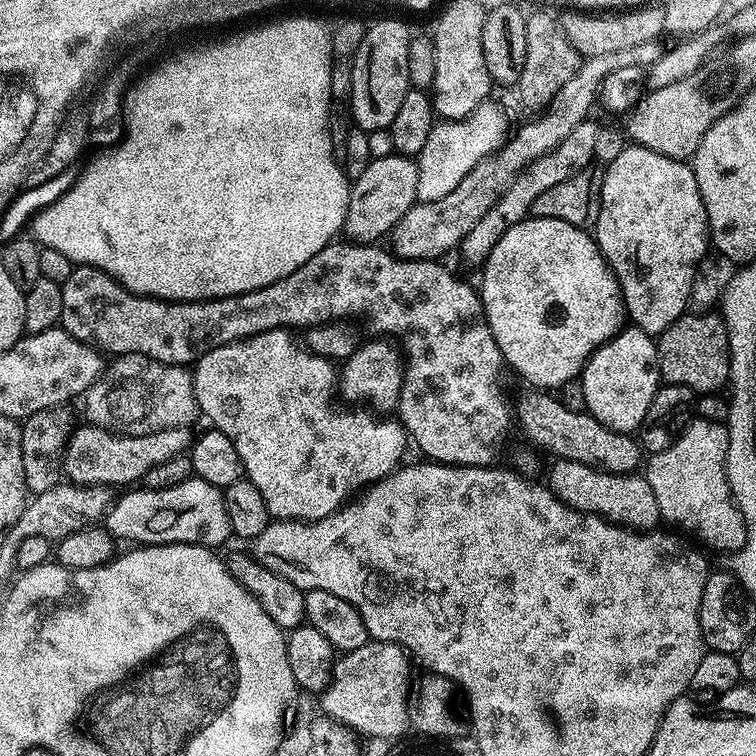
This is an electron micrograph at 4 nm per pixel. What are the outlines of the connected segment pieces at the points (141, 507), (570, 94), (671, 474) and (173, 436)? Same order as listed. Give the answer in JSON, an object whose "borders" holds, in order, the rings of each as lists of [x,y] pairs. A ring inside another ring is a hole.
{"borders":[[[[189,478],[162,490],[136,486],[125,492],[128,492],[125,496],[115,497],[106,513],[106,527],[117,541],[136,540],[132,542],[140,546],[200,544],[216,550],[232,536],[224,493],[210,486],[210,482]]],[[[659,43],[643,44],[642,46],[630,46],[626,50],[618,50],[614,54],[598,54],[587,57],[581,63],[580,69],[573,78],[562,86],[555,94],[554,99],[549,103],[546,110],[541,111],[529,124],[524,124],[505,141],[503,147],[496,153],[488,156],[482,162],[470,170],[470,174],[460,176],[457,184],[449,190],[445,196],[437,200],[424,200],[413,204],[406,214],[402,214],[400,221],[390,233],[390,248],[395,255],[402,260],[434,260],[439,261],[448,251],[459,249],[460,243],[474,230],[478,218],[486,214],[504,195],[505,190],[510,186],[516,175],[524,169],[534,158],[541,157],[549,152],[574,130],[574,126],[581,124],[583,120],[589,119],[588,111],[592,103],[597,103],[601,95],[606,78],[614,74],[616,70],[627,68],[647,69],[662,55],[662,48]]],[[[697,417],[684,426],[670,447],[647,459],[644,477],[654,490],[665,523],[676,524],[714,549],[731,554],[745,544],[746,532],[744,519],[729,486],[728,454],[727,425]]],[[[85,423],[83,425],[84,428],[77,427],[75,431],[73,431],[72,436],[68,439],[68,447],[64,450],[64,467],[62,469],[63,475],[67,477],[71,483],[74,484],[103,484],[105,486],[113,486],[112,484],[128,484],[124,486],[132,486],[137,482],[143,481],[144,475],[146,475],[149,470],[154,470],[154,466],[158,466],[158,462],[166,462],[170,458],[174,458],[175,456],[183,456],[185,453],[191,449],[192,442],[194,439],[194,432],[191,427],[186,428],[171,428],[170,430],[158,430],[154,434],[142,434],[141,436],[116,436],[112,432],[107,432],[106,430],[102,430],[101,428],[95,428],[90,423]]]]}

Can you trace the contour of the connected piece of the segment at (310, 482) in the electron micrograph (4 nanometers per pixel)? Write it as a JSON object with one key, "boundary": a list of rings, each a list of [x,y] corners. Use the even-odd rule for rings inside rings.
{"boundary":[[[279,328],[210,350],[191,369],[194,394],[201,413],[208,415],[207,423],[234,442],[246,479],[254,482],[262,498],[266,498],[269,517],[321,520],[341,507],[352,491],[363,490],[396,471],[405,459],[404,447],[409,447],[410,441],[399,419],[377,418],[364,410],[339,412],[332,405],[338,388],[333,361],[305,351],[297,341],[292,341],[292,336],[291,331]]]}

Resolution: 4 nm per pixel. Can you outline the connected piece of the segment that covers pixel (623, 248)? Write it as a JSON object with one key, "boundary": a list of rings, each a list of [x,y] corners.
{"boundary":[[[626,146],[604,168],[600,209],[594,239],[620,284],[627,319],[647,336],[659,337],[679,316],[689,311],[690,286],[696,267],[710,252],[710,229],[706,206],[692,173],[691,163],[666,158],[649,148]]]}

